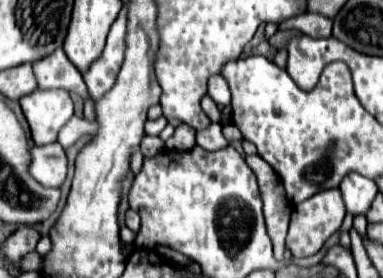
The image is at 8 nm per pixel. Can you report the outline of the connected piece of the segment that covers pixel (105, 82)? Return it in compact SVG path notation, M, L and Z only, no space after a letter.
M101 55L85 73L85 85L93 99L99 99L105 91L109 91L115 83L115 75L119 71L119 63L123 61L123 55Z

